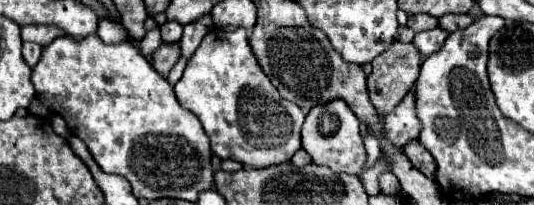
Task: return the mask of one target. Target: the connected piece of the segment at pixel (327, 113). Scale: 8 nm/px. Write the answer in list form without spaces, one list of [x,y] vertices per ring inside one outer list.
[[[341,99],[315,105],[305,117],[301,135],[303,135],[303,149],[311,155],[315,165],[325,165],[337,173],[349,173],[349,175],[361,173],[367,161],[367,151],[363,147],[363,139],[359,133],[359,119]]]

